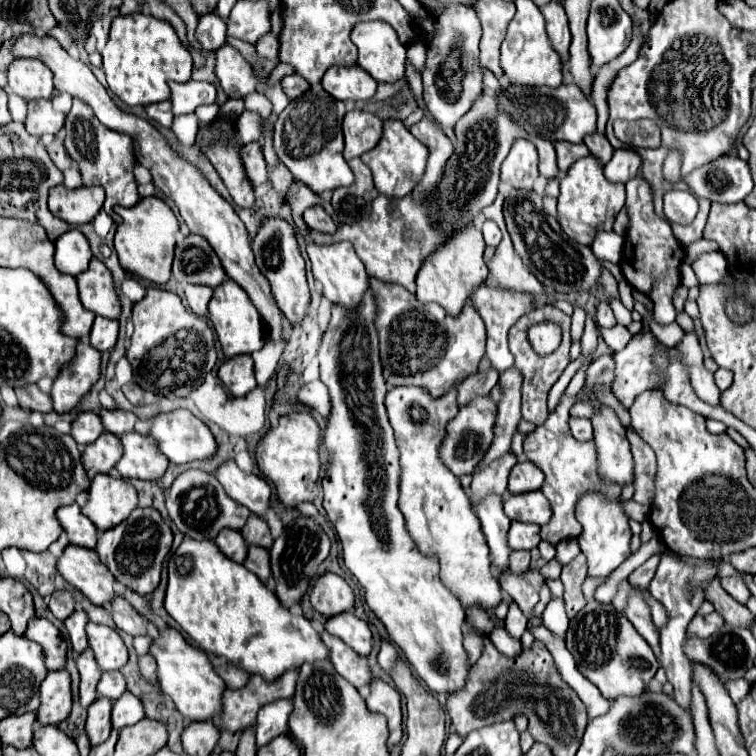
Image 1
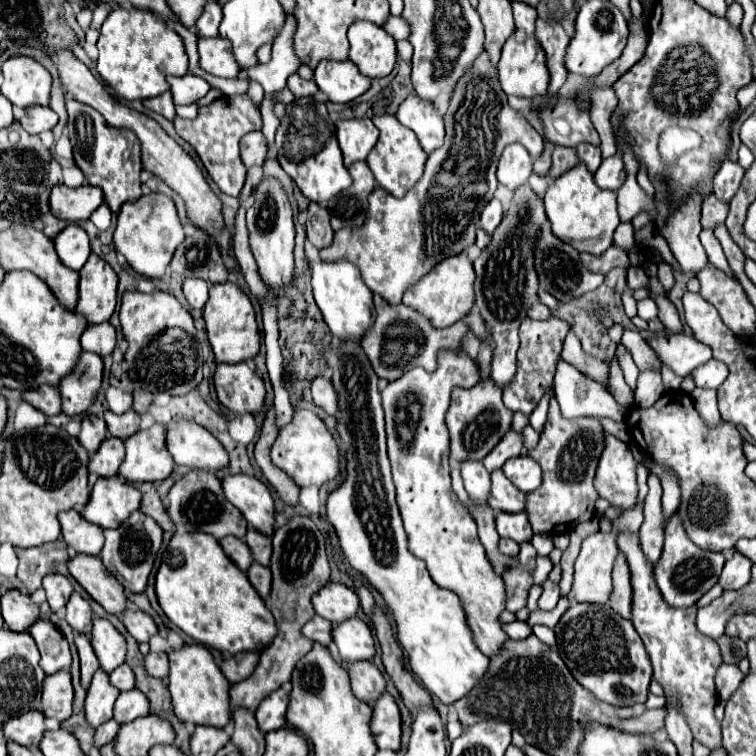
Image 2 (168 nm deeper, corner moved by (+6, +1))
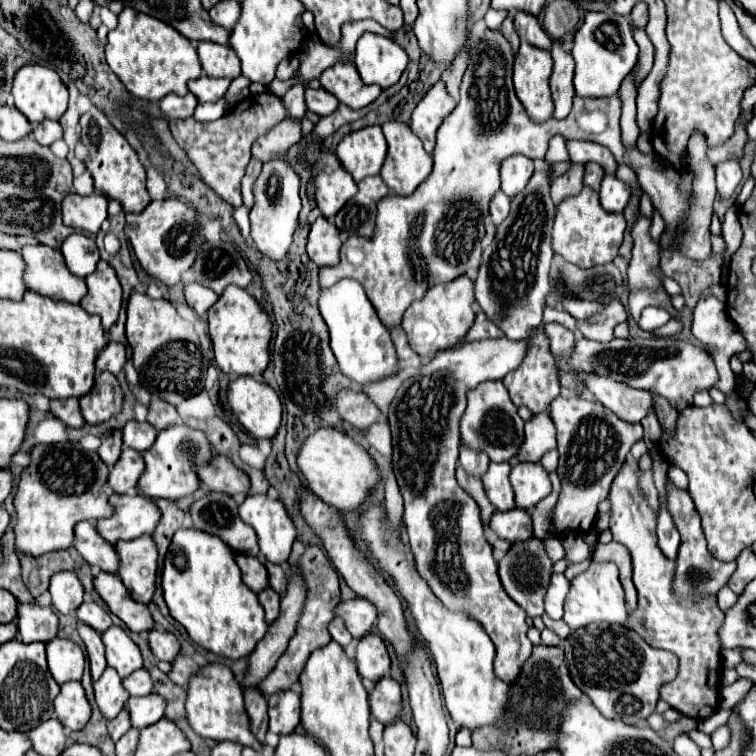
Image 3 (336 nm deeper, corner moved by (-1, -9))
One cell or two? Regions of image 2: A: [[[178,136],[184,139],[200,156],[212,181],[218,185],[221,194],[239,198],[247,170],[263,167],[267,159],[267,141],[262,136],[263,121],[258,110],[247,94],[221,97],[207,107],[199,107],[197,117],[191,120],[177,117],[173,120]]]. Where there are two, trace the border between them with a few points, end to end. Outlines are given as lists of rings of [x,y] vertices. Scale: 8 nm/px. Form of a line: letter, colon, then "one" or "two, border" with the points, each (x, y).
A: two, border (260, 130), (251, 130), (238, 141), (239, 156), (247, 169)

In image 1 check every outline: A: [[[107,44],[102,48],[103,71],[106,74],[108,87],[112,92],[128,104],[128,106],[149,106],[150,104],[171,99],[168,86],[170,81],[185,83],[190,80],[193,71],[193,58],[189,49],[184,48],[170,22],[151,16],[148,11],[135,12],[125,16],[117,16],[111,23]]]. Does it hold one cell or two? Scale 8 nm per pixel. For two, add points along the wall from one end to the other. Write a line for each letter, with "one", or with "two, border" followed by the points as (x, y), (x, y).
A: one

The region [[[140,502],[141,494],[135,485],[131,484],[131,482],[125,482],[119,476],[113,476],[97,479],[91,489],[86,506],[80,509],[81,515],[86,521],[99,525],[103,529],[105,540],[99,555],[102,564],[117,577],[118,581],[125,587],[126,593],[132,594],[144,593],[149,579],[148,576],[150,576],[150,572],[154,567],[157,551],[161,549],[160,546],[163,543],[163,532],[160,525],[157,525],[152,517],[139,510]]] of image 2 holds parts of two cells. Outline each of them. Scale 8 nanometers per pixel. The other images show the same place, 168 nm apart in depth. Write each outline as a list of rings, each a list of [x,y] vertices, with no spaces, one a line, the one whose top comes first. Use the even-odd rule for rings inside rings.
[[[119,476],[99,478],[91,489],[86,506],[83,506],[80,512],[86,521],[99,525],[103,530],[116,529],[127,520],[132,512],[139,510],[140,502],[140,491],[131,482],[125,482]]]
[[[141,510],[132,512],[127,520],[116,529],[103,530],[104,545],[100,552],[100,560],[106,569],[117,577],[125,587],[126,593],[144,593],[150,572],[154,567],[157,551],[163,543],[162,529]]]

